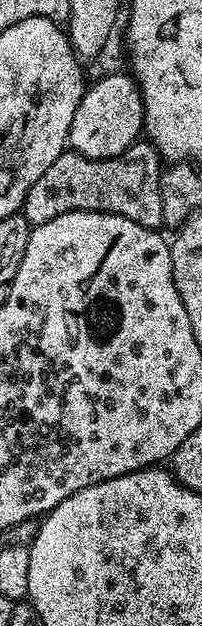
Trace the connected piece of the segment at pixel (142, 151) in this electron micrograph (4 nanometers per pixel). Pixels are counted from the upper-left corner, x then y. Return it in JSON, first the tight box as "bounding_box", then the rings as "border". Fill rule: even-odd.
{"bounding_box":[20,139,164,229],"border":[[[139,139],[128,151],[112,159],[88,159],[73,151],[62,151],[56,159],[52,159],[52,167],[32,183],[28,195],[24,199],[20,213],[27,218],[31,226],[48,223],[48,219],[56,219],[56,215],[64,215],[72,211],[88,211],[89,213],[111,213],[124,219],[132,219],[132,223],[140,223],[140,227],[158,229],[162,225],[160,211],[160,175],[164,162],[158,150],[149,140]]]}

